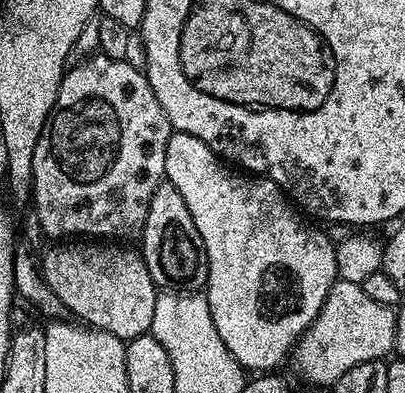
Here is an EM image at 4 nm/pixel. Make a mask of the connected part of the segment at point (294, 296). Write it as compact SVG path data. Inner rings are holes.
M173 130L170 141L166 145L164 178L174 185L174 189L178 189L178 193L182 193L182 201L186 201L186 209L190 209L190 217L194 217L194 225L198 229L198 233L202 233L202 241L206 245L206 253L208 254L208 286L206 294L210 305L210 313L214 317L214 329L218 329L218 337L222 337L226 349L230 349L230 353L241 363L245 372L275 372L277 370L276 366L283 359L285 362L291 356L292 348L295 347L296 342L298 342L306 328L312 324L314 317L318 317L330 289L337 281L336 244L332 242L331 234L327 230L319 231L318 228L311 227L311 225L316 225L298 214L297 208L289 202L280 186L273 179L263 175L245 173L240 169L233 169L227 162L222 161L220 156L215 155L205 143L198 141L198 137L190 137L190 133Z

